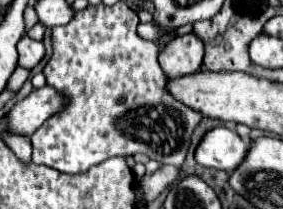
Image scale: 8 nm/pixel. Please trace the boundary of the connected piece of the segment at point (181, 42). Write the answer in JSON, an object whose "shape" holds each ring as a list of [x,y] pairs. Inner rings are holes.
{"shape":[[[195,33],[173,39],[159,53],[159,65],[169,79],[191,75],[201,67],[201,63],[203,63],[203,41],[195,37]]]}

